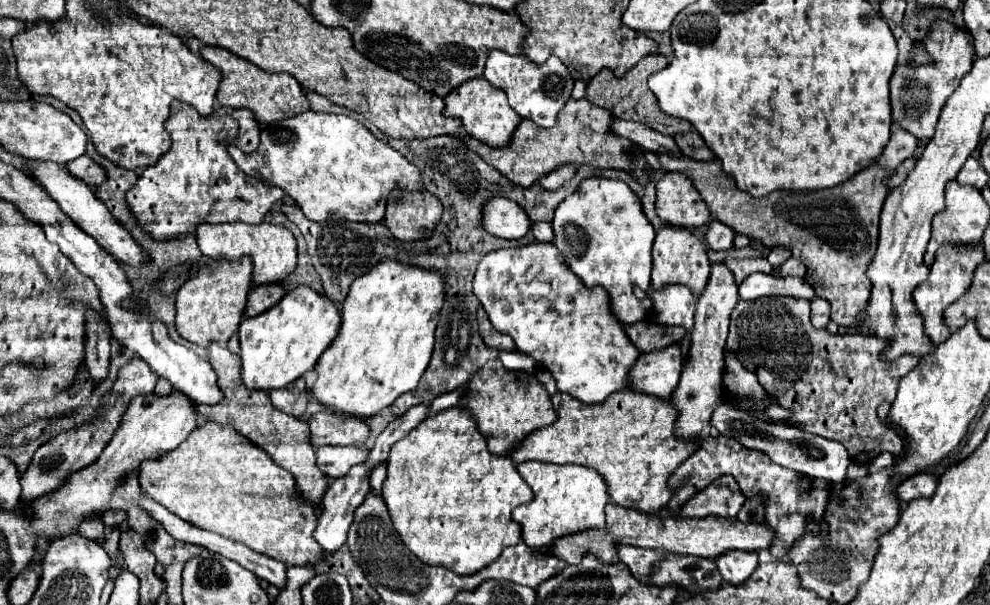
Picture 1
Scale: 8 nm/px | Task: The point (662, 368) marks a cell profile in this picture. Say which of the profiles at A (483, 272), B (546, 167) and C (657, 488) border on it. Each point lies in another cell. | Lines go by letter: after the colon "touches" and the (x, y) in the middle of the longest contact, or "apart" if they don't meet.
A: touches (630, 371)
B: apart
C: touches (648, 393)

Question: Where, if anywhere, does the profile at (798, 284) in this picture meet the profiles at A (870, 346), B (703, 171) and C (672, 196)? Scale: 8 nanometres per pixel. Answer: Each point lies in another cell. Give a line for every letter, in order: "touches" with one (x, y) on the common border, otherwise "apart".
A: touches (786, 296)
B: touches (811, 286)
C: apart

